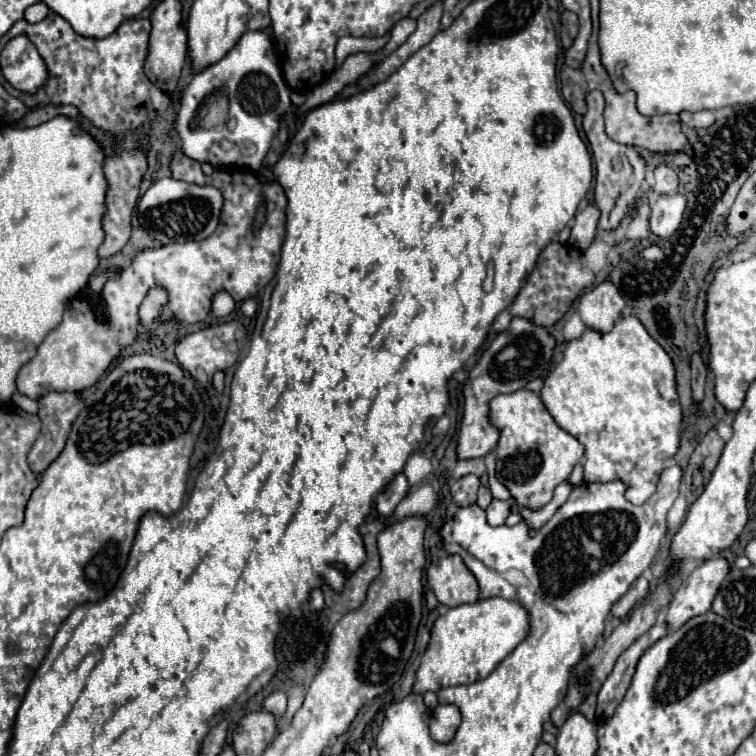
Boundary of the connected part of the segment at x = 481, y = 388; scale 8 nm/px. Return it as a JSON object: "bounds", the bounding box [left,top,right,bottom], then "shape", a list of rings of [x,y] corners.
{"bounds":[457,318,555,458],"shape":[[[513,318],[509,328],[497,334],[491,346],[481,354],[475,368],[469,372],[469,380],[465,384],[465,408],[457,442],[459,458],[481,458],[497,446],[499,430],[493,424],[489,426],[489,402],[503,392],[509,394],[521,390],[537,376],[543,376],[545,362],[551,360],[553,348],[555,338],[549,334],[549,330],[525,318]]]}

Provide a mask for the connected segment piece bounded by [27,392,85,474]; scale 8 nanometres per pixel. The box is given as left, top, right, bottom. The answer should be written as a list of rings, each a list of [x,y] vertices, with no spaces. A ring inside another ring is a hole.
[[[49,392],[39,400],[41,434],[33,444],[27,460],[35,474],[41,474],[65,448],[71,424],[85,404],[73,392]]]

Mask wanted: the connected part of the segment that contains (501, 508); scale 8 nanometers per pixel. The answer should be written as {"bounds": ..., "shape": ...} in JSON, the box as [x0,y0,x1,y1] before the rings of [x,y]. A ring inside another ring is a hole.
{"bounds":[485,500,509,526],"shape":[[[493,500],[489,504],[489,508],[485,510],[487,514],[487,522],[491,526],[501,526],[505,522],[505,518],[509,516],[509,502],[503,502],[503,500]]]}

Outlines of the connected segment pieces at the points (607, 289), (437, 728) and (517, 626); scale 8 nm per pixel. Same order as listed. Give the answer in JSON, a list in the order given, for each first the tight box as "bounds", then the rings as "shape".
[{"bounds":[579,282,625,332],"shape":[[[611,282],[587,290],[579,302],[579,316],[583,324],[595,332],[609,332],[621,318],[625,302]]]},{"bounds":[431,704,461,742],"shape":[[[439,704],[431,712],[431,738],[437,742],[451,742],[461,724],[459,708],[453,704]]]},{"bounds":[413,598,529,694],"shape":[[[485,598],[475,604],[461,604],[449,608],[447,614],[439,616],[433,630],[431,642],[421,658],[417,670],[417,682],[413,686],[415,694],[437,692],[439,688],[449,688],[457,684],[473,684],[489,676],[495,666],[507,658],[517,644],[521,644],[529,634],[529,614],[513,600],[505,598]]]}]

